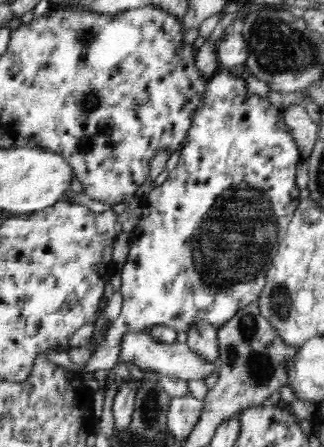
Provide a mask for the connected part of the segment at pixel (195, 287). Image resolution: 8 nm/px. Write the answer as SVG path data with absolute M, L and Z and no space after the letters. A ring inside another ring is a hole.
M224 69L213 75L207 80L207 83L208 85L202 98L203 104L194 113L191 128L189 128L184 148L181 150L177 167L170 172L164 184L155 186L141 201L142 215L137 226L130 233L131 250L120 270L120 292L123 296L121 311L118 318L110 324L96 351L83 365L86 371L84 377L87 379L91 378L93 371L109 370L118 363L119 344L123 340L125 332L139 332L139 330L146 330L149 327L159 325L171 327L177 332L180 330L187 332L191 327L194 327L195 323L203 322L218 328L219 325L224 325L228 320L231 320L238 310L253 303L254 300L258 300L266 283L267 272L271 268L272 260L279 251L279 246L282 244L286 230L299 204L300 189L296 184L296 169L303 158L298 145L294 142L293 136L289 132L289 128L284 124L283 110L270 104L265 97L249 92L245 79L232 75Z

